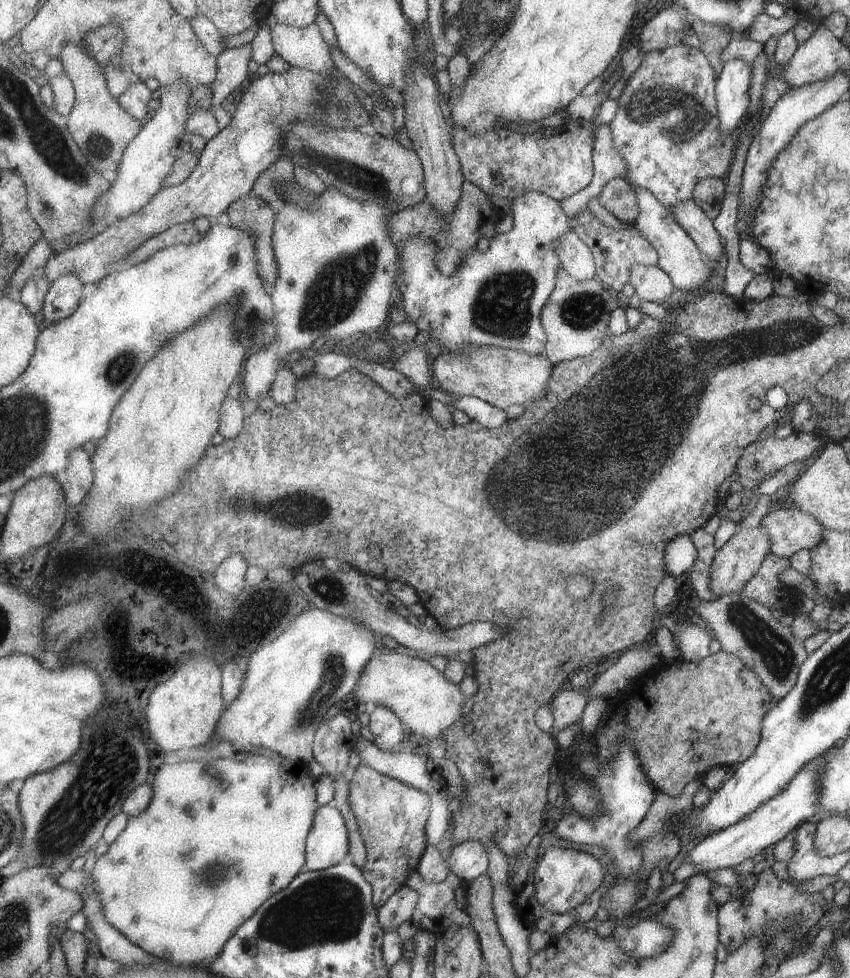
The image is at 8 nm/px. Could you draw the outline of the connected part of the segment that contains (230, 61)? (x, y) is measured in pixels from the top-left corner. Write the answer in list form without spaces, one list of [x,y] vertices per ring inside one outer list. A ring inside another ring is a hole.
[[[247,44],[243,48],[225,50],[219,56],[219,72],[211,84],[211,110],[217,112],[225,98],[237,90],[247,78],[251,78],[251,62],[253,62],[253,46]]]

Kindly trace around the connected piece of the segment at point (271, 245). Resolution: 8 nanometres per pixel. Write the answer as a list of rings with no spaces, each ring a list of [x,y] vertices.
[[[243,198],[229,208],[231,226],[245,230],[257,240],[257,268],[259,276],[271,292],[281,276],[281,266],[275,250],[277,214],[263,198]]]

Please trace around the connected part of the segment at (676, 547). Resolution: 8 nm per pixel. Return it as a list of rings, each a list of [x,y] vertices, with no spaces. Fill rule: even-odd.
[[[689,534],[675,536],[665,546],[665,560],[667,560],[667,572],[675,578],[681,576],[685,570],[693,566],[697,558],[697,548],[691,542]]]

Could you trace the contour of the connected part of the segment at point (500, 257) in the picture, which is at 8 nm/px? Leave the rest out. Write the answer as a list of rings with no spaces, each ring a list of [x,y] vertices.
[[[525,192],[521,194],[517,200],[511,202],[511,214],[513,214],[513,228],[507,232],[507,234],[499,234],[495,236],[493,240],[489,240],[489,250],[483,254],[481,250],[469,250],[459,266],[459,270],[453,274],[453,276],[445,276],[441,270],[439,270],[439,254],[441,254],[441,246],[437,240],[433,238],[425,238],[425,236],[409,236],[405,242],[399,244],[399,250],[401,250],[401,260],[399,260],[399,272],[397,272],[397,294],[395,294],[395,306],[403,306],[405,312],[407,312],[407,322],[409,324],[415,324],[421,332],[427,332],[431,342],[435,342],[439,348],[441,348],[441,354],[465,354],[465,352],[477,352],[479,348],[505,348],[505,350],[519,350],[519,352],[531,352],[531,354],[543,354],[545,352],[545,344],[547,344],[547,332],[541,324],[541,312],[549,300],[549,296],[555,292],[557,288],[557,280],[559,280],[559,272],[563,270],[563,264],[561,264],[561,258],[557,254],[557,248],[555,248],[555,240],[561,238],[567,230],[573,230],[573,222],[571,218],[567,216],[567,212],[563,210],[561,202],[551,198],[549,194],[543,194],[543,192]]]

